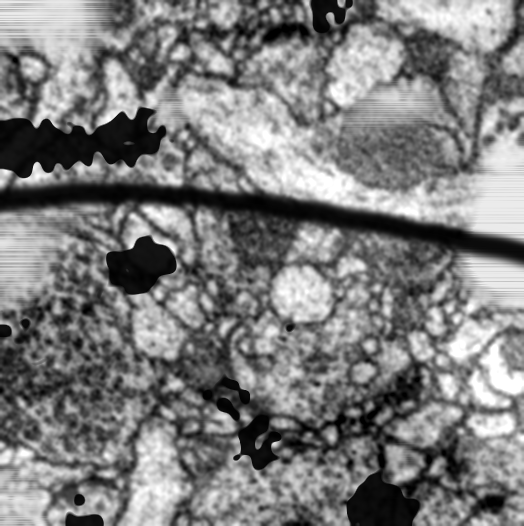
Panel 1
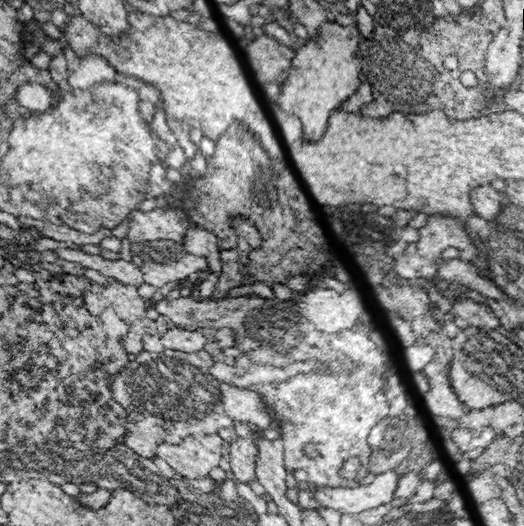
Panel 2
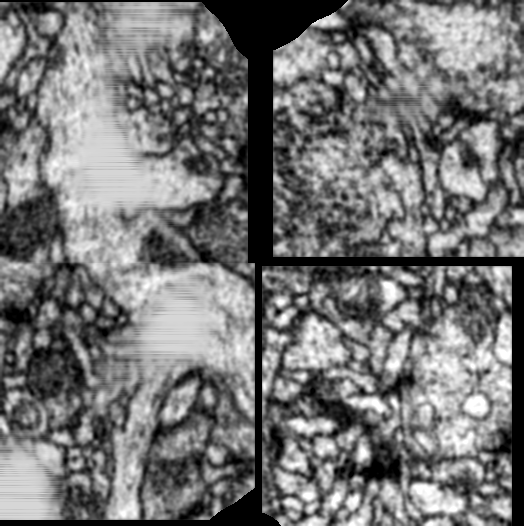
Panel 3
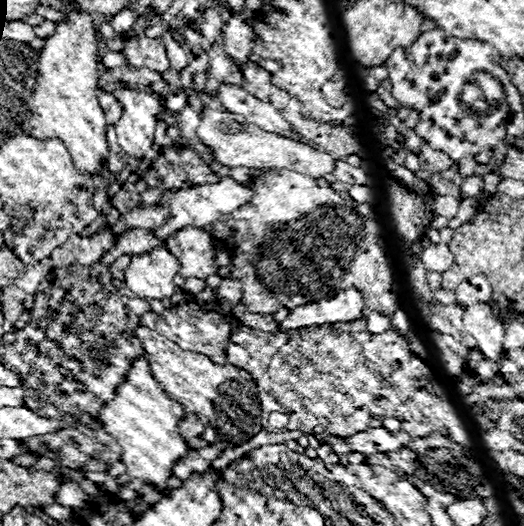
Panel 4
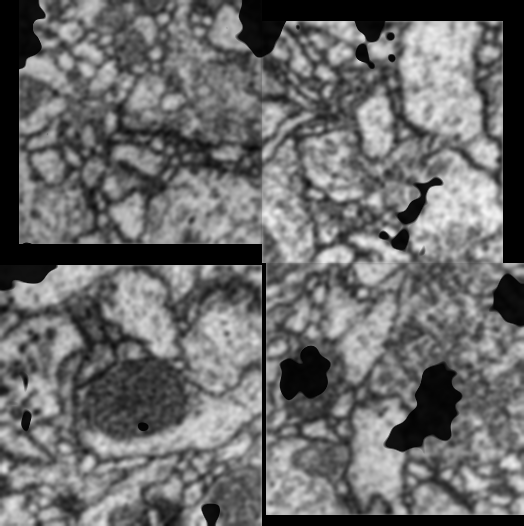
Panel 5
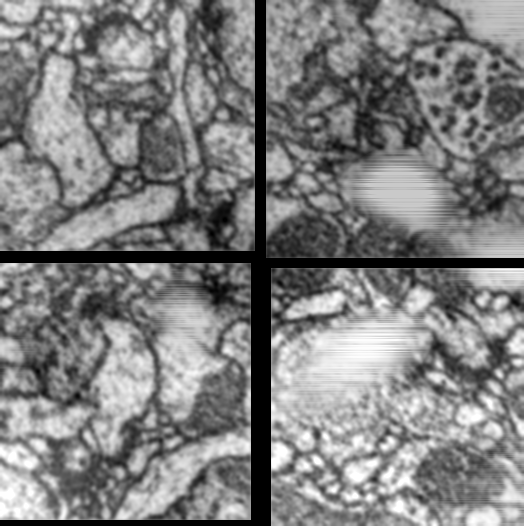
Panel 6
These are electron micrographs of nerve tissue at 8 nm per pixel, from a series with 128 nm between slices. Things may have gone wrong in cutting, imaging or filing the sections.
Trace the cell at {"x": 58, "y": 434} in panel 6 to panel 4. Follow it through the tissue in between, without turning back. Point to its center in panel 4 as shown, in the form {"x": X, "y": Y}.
{"x": 12, "y": 423}

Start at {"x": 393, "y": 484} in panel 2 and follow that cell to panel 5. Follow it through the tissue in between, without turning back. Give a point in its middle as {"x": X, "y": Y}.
{"x": 129, "y": 218}

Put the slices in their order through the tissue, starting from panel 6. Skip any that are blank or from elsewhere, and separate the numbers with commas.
6, 4, 5, 1, 3, 2

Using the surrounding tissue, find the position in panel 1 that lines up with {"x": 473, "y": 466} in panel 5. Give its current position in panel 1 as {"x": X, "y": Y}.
{"x": 55, "y": 462}

